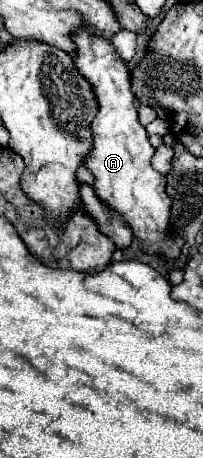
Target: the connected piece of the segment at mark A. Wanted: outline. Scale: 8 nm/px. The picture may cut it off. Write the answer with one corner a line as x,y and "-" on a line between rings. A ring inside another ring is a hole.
85,25
73,33
75,43
75,67
95,89
97,113
91,121
93,149
85,155
85,167
95,177
97,195
119,211
131,225
133,235
143,243
145,253
169,255
169,259
179,257
183,241
169,239
169,209
171,199
165,193
165,177
151,167
151,157
155,149
149,143
145,127
137,121
135,97
131,93
129,67
117,55
113,43
105,35
91,33

